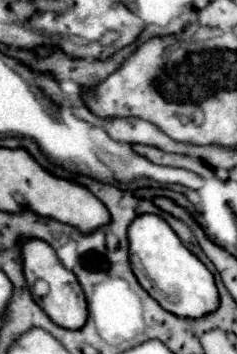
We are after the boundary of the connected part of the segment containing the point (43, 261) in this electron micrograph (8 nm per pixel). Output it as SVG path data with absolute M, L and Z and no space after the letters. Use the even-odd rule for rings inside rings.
M25 239L25 241L21 241L19 249L21 249L21 257L23 257L23 273L25 273L27 285L33 287L33 283L39 281L39 279L49 283L49 293L43 295L43 297L35 297L37 305L59 327L65 327L65 329L83 327L85 321L87 321L87 303L85 303L85 295L83 295L83 289L81 289L79 281L77 281L75 273L65 269L61 265L61 261L57 259L55 249L51 245L47 245L45 241L41 241L41 239Z

